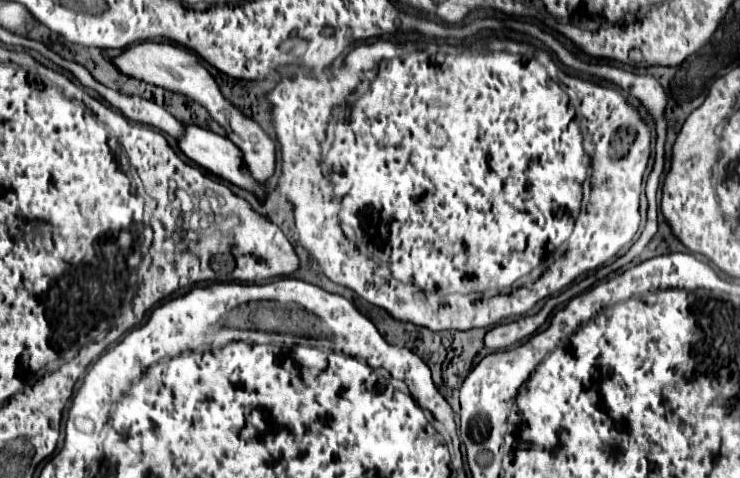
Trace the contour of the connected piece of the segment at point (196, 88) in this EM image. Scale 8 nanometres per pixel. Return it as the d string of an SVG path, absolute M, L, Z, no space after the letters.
M143 41L137 43L133 47L127 47L121 55L113 57L111 63L127 77L135 77L139 81L169 89L169 91L177 91L183 95L193 97L195 101L199 101L203 107L207 107L209 115L225 127L227 137L245 153L245 163L251 169L253 177L259 181L267 181L273 173L275 173L275 141L263 131L263 127L251 119L249 115L241 113L231 101L227 101L215 79L207 73L207 69L203 69L197 61L197 57L177 45L171 43L155 43L155 41Z

